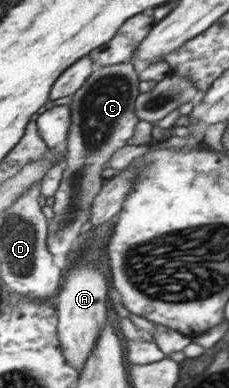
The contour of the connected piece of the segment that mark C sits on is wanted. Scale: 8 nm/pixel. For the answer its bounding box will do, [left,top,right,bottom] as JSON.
[47,62,140,256]

